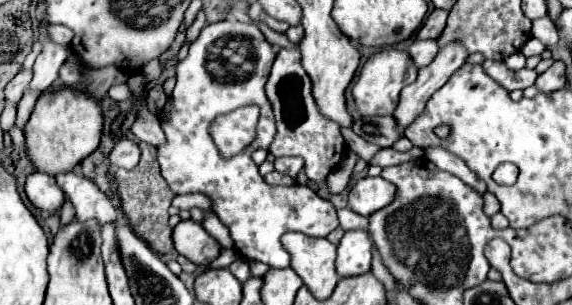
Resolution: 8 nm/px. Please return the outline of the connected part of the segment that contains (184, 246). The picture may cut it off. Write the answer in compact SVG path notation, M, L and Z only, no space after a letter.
M179 221L173 229L173 245L177 253L187 257L199 267L209 267L209 263L219 255L221 245L195 221Z

